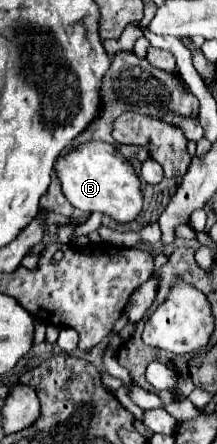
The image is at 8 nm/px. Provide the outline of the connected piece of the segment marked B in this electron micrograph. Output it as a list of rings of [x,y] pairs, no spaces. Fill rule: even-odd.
[[[86,142],[66,154],[60,154],[56,160],[56,174],[66,200],[82,212],[102,212],[104,216],[126,224],[134,220],[142,208],[140,178],[114,144]]]

